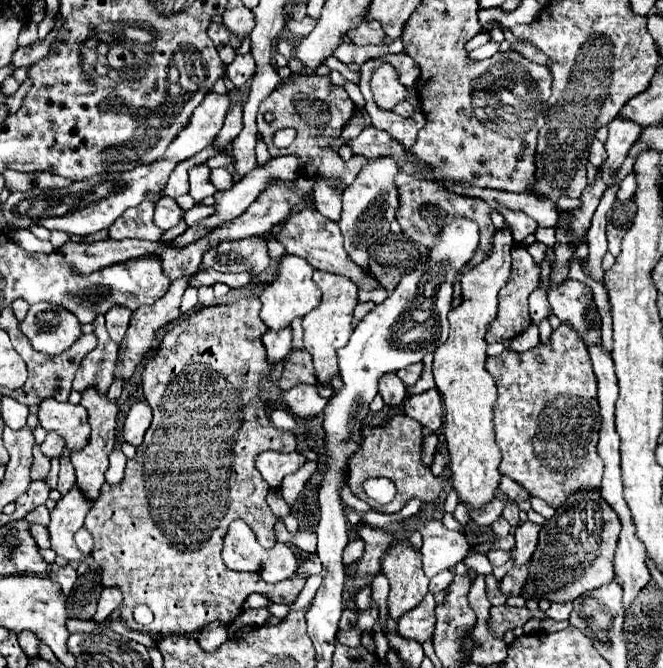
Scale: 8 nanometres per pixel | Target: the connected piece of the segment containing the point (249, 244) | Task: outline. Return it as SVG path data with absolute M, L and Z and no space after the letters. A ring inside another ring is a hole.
M250 236L232 242L218 242L206 250L202 258L204 268L218 272L254 272L260 274L270 264L266 242L260 236Z

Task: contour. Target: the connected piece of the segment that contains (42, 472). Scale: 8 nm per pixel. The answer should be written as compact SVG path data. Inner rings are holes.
M38 446L34 448L34 464L32 464L32 478L34 480L44 480L46 474L50 470L50 460L38 450Z

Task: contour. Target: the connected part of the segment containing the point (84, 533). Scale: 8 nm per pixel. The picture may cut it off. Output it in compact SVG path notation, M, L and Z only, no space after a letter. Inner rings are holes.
M80 528L80 530L76 532L76 544L78 544L78 548L80 548L84 554L90 554L92 548L94 548L92 534L90 534L86 528Z

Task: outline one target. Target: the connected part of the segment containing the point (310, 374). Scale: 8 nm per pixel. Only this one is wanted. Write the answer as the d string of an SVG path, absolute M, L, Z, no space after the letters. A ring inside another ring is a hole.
M302 348L301 350L292 350L286 360L280 362L282 374L276 380L276 386L280 390L290 390L296 384L310 384L316 385L317 378L312 366L312 356L308 354L308 350Z

